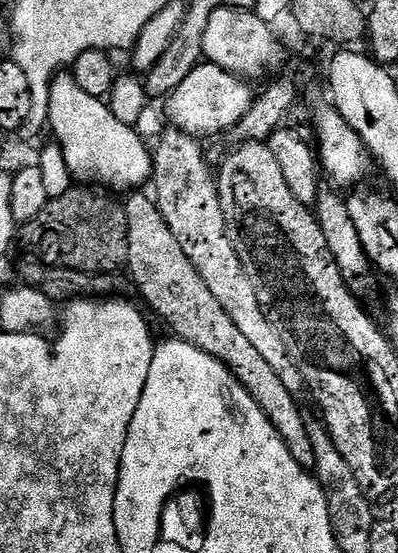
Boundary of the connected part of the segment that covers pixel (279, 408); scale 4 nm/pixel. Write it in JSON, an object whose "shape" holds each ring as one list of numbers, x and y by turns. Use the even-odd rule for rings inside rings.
{"shape":[[140,190,133,191,123,201,126,214,126,226,130,234,130,254,128,255,127,275,132,275,140,296,168,323,168,328,177,340,193,344,198,350,210,354,218,362,225,364,242,382,244,389,251,394,254,402,262,406,266,418,278,430,282,442,286,442,286,450,294,454,294,462,298,466,315,469,314,445,310,442,310,433,306,430,306,413,300,409,297,397,274,374,270,362,262,358,262,353,249,342,246,334,234,326,234,318,222,310,222,302,210,294,210,286,202,282,202,274,194,270,190,258,186,258,182,246,178,246,178,238,170,234,170,226,166,226,166,218,162,218,160,207,151,195,143,196]]}

